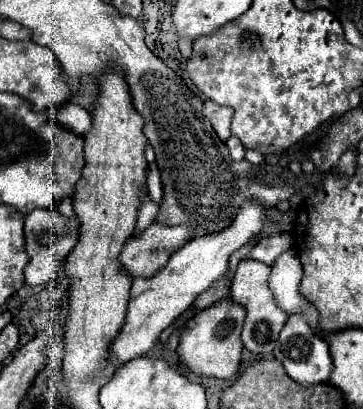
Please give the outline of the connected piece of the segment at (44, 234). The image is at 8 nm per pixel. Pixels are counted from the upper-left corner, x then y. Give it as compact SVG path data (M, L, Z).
M36 208L30 214L26 214L24 222L24 250L28 252L28 264L24 268L24 282L26 284L42 284L54 278L58 266L66 260L70 250L74 248L78 240L78 220L76 218L64 218L60 212L54 210L42 210Z

